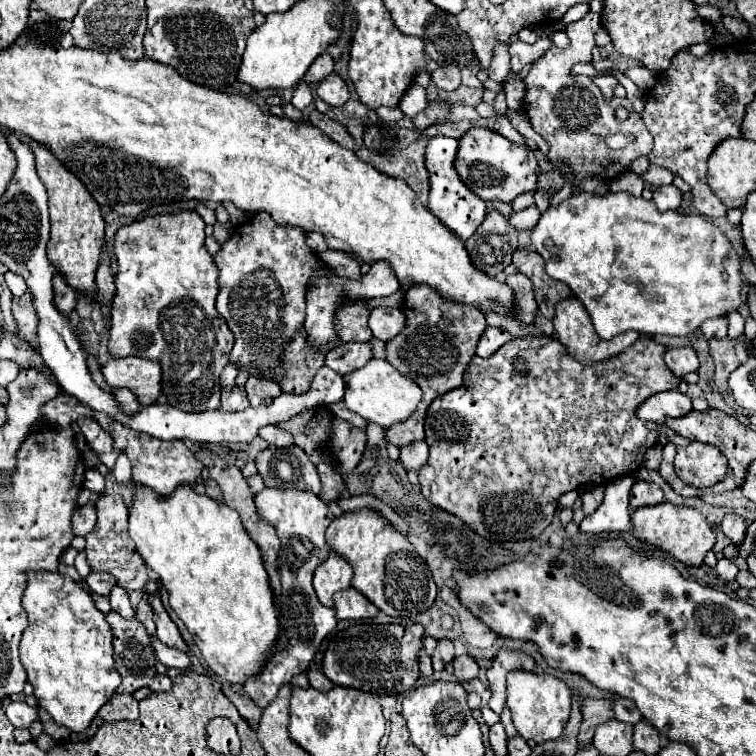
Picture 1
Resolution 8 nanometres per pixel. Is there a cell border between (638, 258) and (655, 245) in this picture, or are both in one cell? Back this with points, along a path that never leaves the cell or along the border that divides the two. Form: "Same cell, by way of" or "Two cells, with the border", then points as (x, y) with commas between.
Same cell, by way of (649, 255)

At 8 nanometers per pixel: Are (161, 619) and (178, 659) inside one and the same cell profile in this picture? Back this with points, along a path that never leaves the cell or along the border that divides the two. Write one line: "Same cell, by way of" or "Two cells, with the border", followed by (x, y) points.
Two cells, with the border (155, 636), (158, 637), (158, 639), (162, 643), (164, 643), (164, 645), (176, 649), (181, 649), (182, 651), (189, 653)

